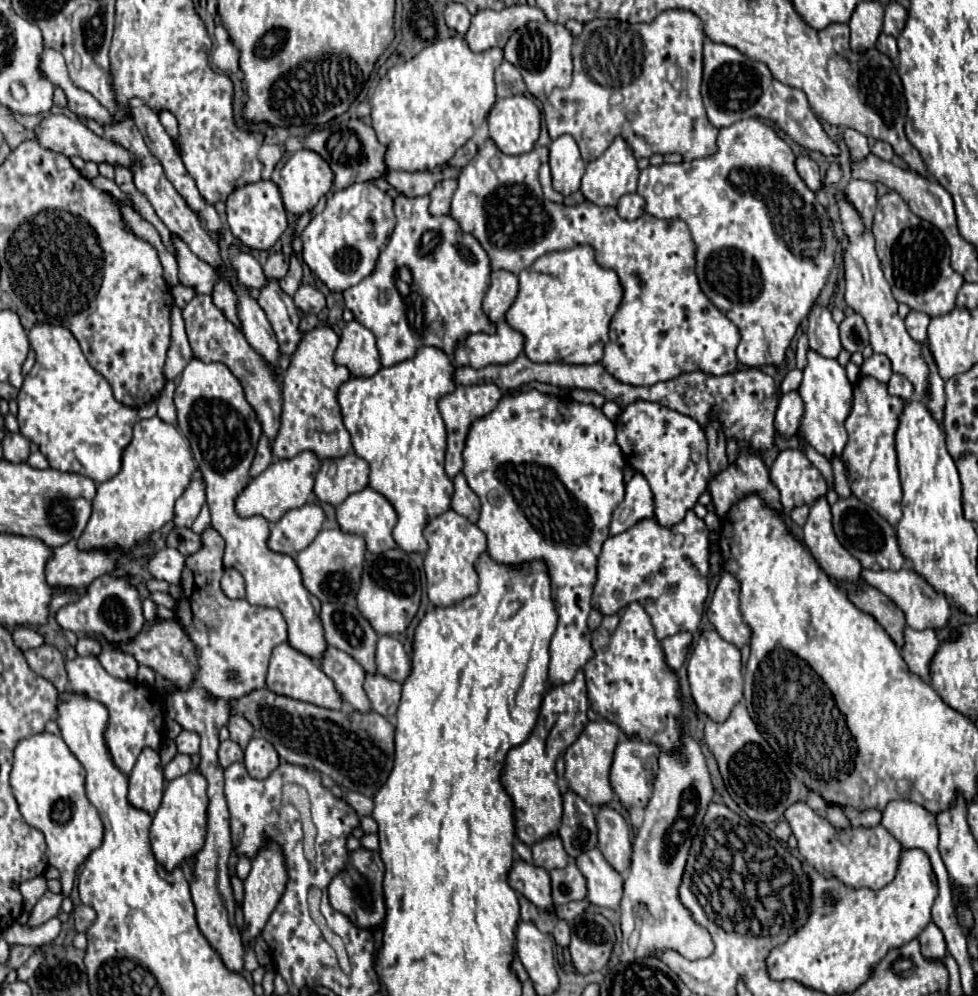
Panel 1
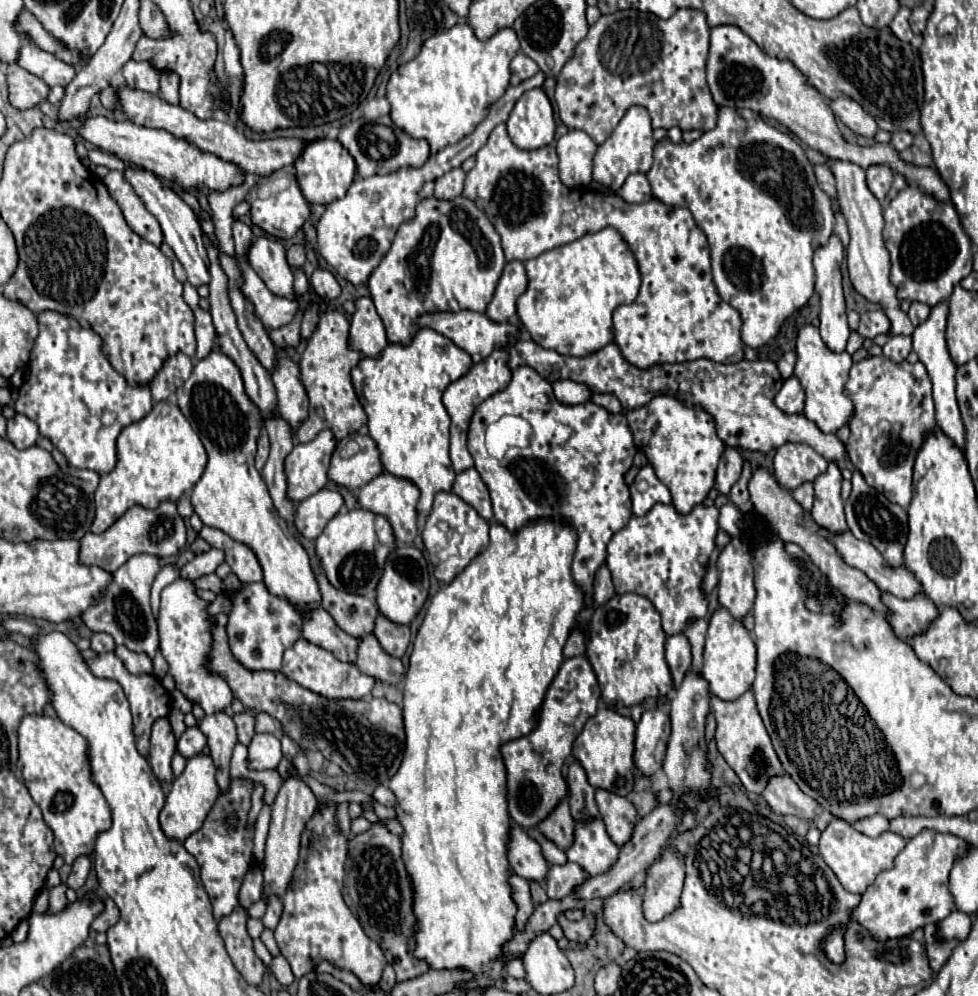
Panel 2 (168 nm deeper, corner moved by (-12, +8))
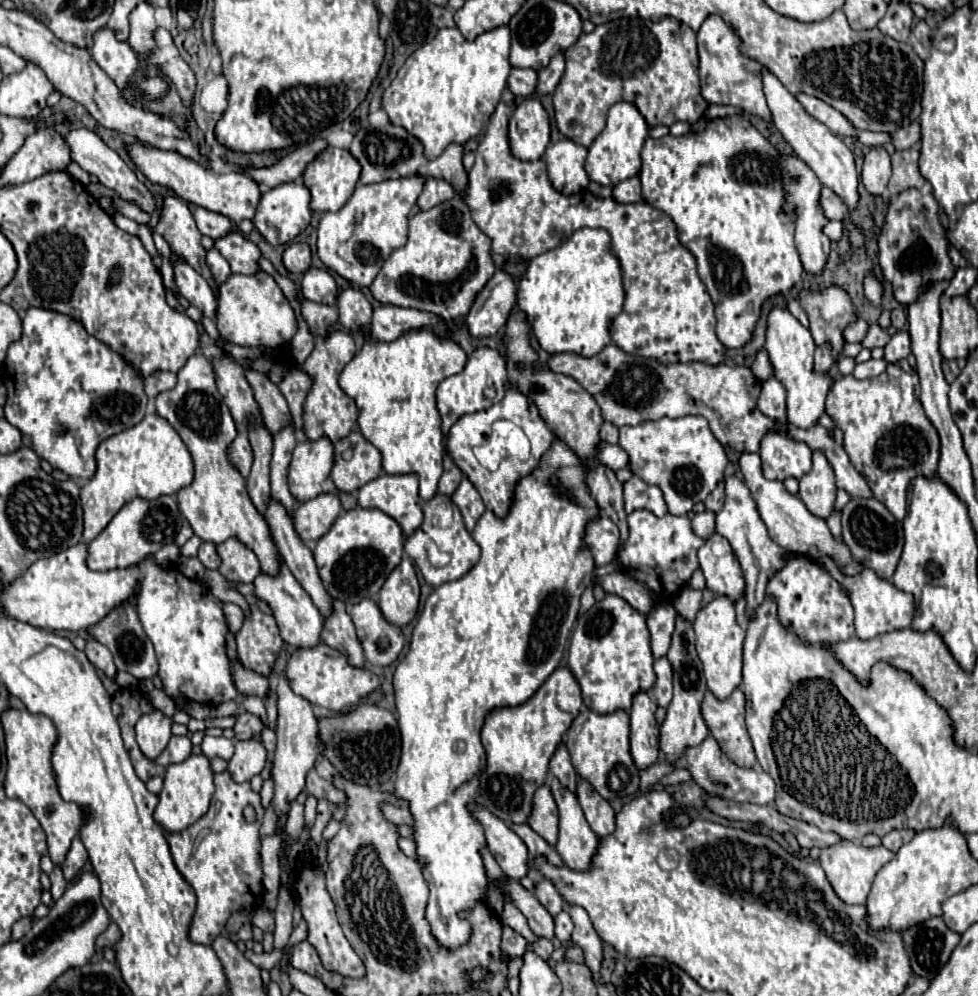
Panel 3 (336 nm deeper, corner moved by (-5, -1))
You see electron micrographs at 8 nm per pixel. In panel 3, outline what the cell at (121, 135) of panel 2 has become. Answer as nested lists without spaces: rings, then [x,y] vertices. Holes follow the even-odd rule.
[[[140,142],[126,144],[124,148],[126,148],[130,160],[136,164],[136,168],[150,182],[170,188],[184,202],[190,202],[194,206],[202,206],[202,208],[212,210],[212,212],[220,212],[234,222],[240,222],[244,218],[248,218],[248,220],[254,218],[256,204],[260,200],[260,188],[248,174],[238,172],[238,170],[232,170],[228,174],[218,174],[208,164],[198,164],[190,158],[184,158],[178,152],[160,150],[160,148],[154,148],[154,146],[140,144]]]

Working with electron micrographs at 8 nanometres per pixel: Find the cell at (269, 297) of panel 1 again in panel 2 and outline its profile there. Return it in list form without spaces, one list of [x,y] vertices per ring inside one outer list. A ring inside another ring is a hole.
[[[257,237],[247,251],[247,261],[275,295],[295,299],[293,271],[285,261],[285,247],[281,243]]]

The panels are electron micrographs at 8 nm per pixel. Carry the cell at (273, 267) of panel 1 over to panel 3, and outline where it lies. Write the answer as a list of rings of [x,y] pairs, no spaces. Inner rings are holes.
[[[296,242],[296,244],[290,244],[286,250],[284,250],[284,256],[282,256],[282,264],[288,272],[292,274],[302,274],[310,268],[310,248],[308,244],[304,242]]]

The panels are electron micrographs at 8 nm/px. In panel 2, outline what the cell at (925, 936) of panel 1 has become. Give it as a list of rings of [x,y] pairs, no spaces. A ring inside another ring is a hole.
[[[925,925],[925,943],[927,943],[927,957],[929,957],[929,967],[933,969],[933,973],[937,973],[945,961],[949,959],[949,951],[957,945],[957,941],[945,943],[945,941],[937,941],[935,939],[935,925]]]

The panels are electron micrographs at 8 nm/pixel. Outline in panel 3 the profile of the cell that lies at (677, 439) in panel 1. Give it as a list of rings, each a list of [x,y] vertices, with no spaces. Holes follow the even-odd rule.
[[[702,416],[660,418],[638,426],[622,426],[618,444],[628,452],[634,474],[646,484],[660,486],[668,512],[674,516],[684,516],[696,502],[704,502],[724,476],[728,462],[722,444],[714,438],[708,420]]]

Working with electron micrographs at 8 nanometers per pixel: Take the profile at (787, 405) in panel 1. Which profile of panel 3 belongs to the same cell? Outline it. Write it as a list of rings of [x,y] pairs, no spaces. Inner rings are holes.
[[[770,378],[762,384],[762,394],[758,398],[758,408],[772,420],[786,418],[786,390],[776,378]]]

